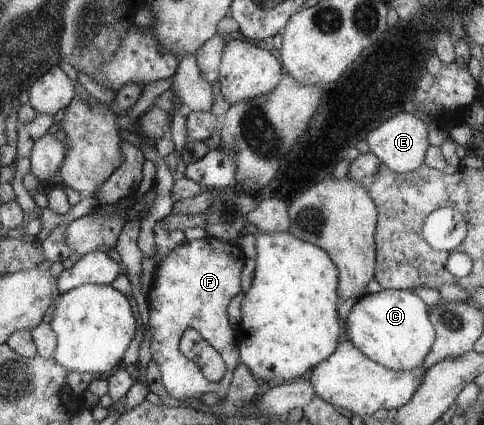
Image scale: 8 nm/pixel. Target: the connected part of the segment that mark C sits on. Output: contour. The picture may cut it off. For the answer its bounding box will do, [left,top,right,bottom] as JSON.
[346,289,436,370]

